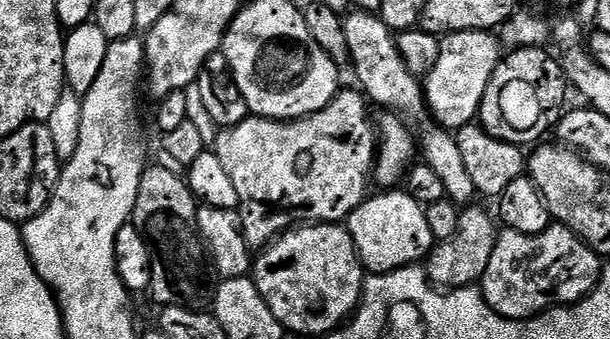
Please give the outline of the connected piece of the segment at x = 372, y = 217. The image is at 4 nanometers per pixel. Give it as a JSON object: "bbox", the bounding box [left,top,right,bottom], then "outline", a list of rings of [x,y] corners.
{"bbox":[346,190,434,273],"outline":[[[384,190],[379,194],[381,196],[369,195],[363,204],[348,215],[346,221],[365,273],[397,272],[399,268],[419,265],[434,247],[424,213],[425,205],[410,198],[406,190]]]}

